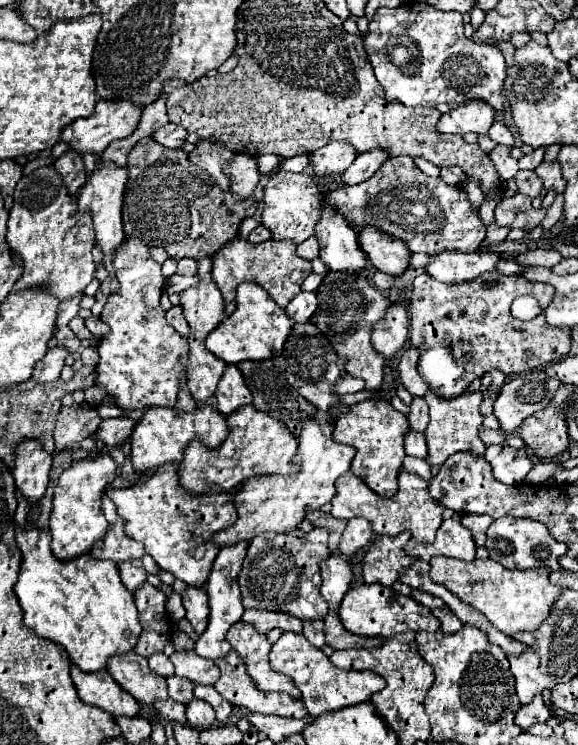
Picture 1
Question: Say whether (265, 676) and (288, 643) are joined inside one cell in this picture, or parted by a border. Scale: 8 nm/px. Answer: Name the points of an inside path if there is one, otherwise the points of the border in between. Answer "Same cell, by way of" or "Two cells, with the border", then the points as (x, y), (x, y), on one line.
Two cells, with the border (272, 644), (269, 653), (270, 666), (276, 672), (284, 673), (291, 677), (299, 688), (302, 698)

